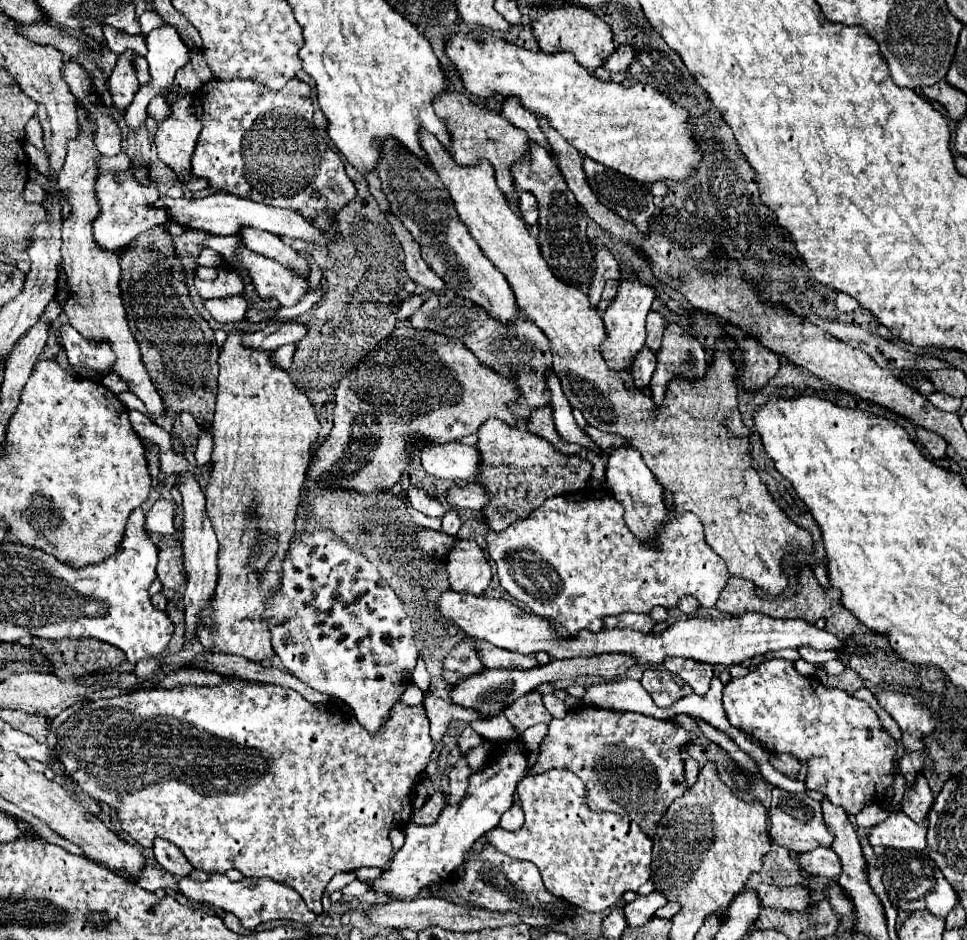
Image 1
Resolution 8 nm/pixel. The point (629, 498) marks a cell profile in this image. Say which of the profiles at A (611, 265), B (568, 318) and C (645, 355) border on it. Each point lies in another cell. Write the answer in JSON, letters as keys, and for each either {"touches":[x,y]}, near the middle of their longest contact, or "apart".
{"A":"apart","B":{"touches":[649,468]},"C":"apart"}

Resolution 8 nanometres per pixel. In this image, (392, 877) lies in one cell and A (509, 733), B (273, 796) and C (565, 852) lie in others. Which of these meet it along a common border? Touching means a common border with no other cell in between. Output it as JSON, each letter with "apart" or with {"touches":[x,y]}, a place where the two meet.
{"A":{"touches":[510,740]},"B":{"touches":[389,862]},"C":{"touches":[483,834]}}

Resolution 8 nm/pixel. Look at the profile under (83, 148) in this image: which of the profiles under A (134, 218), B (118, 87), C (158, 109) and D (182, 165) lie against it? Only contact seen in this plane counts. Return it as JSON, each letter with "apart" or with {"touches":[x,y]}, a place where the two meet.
{"A":{"touches":[96,217]},"B":"apart","C":"apart","D":"apart"}

